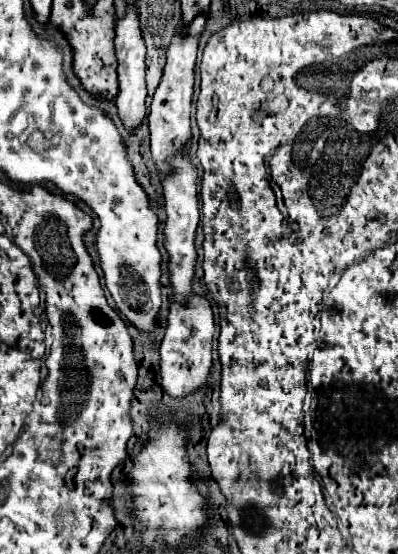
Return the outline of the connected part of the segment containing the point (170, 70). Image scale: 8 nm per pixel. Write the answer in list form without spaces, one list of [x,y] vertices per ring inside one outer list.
[[[197,16],[193,24],[189,24],[189,36],[181,36],[181,22],[171,38],[171,44],[167,48],[167,64],[163,68],[163,78],[155,90],[151,112],[149,112],[149,130],[151,130],[151,154],[155,160],[155,166],[159,174],[163,176],[167,172],[165,160],[173,156],[189,138],[191,138],[191,98],[193,98],[193,68],[195,68],[195,56],[199,48],[201,34],[205,32],[207,16]]]

